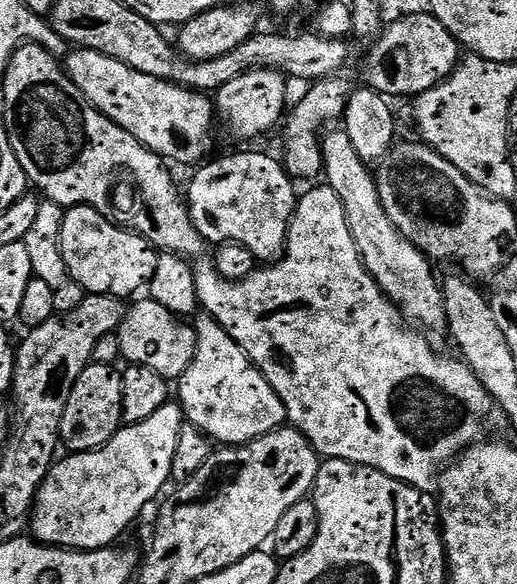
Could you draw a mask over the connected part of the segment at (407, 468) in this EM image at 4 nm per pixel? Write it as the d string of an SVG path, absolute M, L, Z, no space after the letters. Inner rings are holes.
M318 185L309 186L312 188L305 195L303 192L297 198L296 210L293 211L292 219L288 223L288 240L284 244L282 254L275 261L252 270L249 275L241 279L228 279L218 271L211 258L199 260L194 267L196 302L202 308L203 314L218 321L218 325L222 325L222 329L226 329L226 333L230 333L230 337L247 353L252 364L260 368L260 372L264 374L274 393L278 393L287 422L299 429L325 460L341 459L370 469L378 469L386 473L386 477L394 477L398 481L410 484L411 487L418 488L419 491L435 492L436 478L439 477L440 470L442 475L445 468L456 457L456 441L460 439L458 423L462 417L460 403L472 397L484 397L488 390L486 385L482 385L482 381L478 381L478 377L468 368L467 363L459 358L447 359L444 355L436 355L435 349L418 332L404 327L397 304L377 285L376 279L366 269L356 239L350 233L348 214L341 198L327 185L314 186Z

